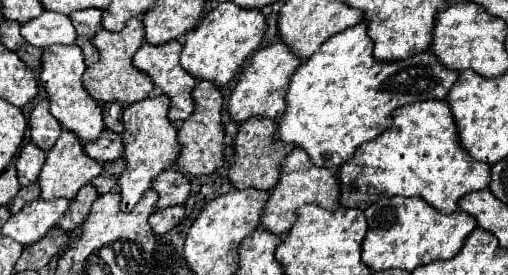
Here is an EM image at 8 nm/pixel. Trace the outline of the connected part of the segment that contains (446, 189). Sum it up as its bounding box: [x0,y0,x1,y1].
[337,99,491,215]

